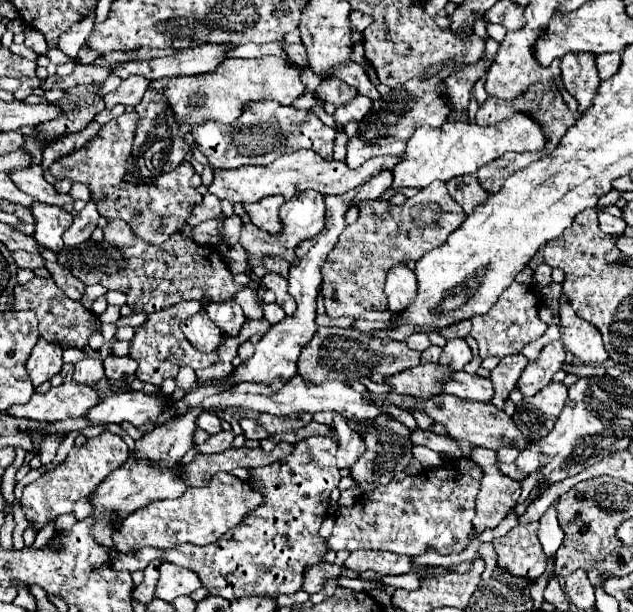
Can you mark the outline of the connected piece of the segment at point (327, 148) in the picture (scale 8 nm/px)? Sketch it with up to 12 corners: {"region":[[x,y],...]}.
{"region":[[249,101],[233,125],[191,135],[219,169],[313,149],[331,161],[335,129],[315,113]]}

